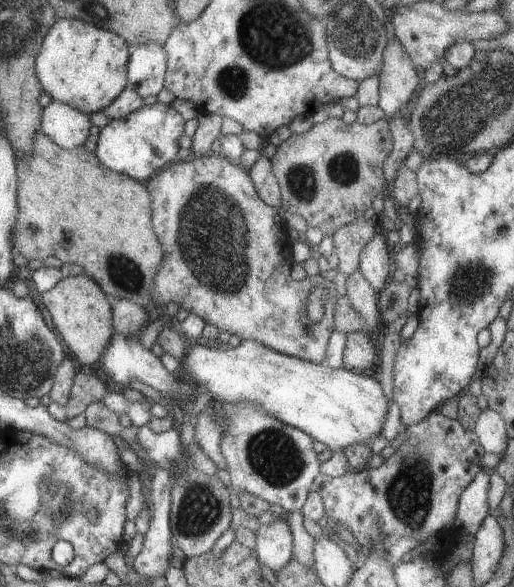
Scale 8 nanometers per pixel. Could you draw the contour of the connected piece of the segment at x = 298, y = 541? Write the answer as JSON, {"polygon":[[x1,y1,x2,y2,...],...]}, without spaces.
{"polygon":[[295,509,288,514,287,520,289,522,291,533,294,539,294,546,292,549,294,559,307,567,307,569,312,569,314,567,314,545,316,538,311,536,303,526,304,514,302,510]]}

